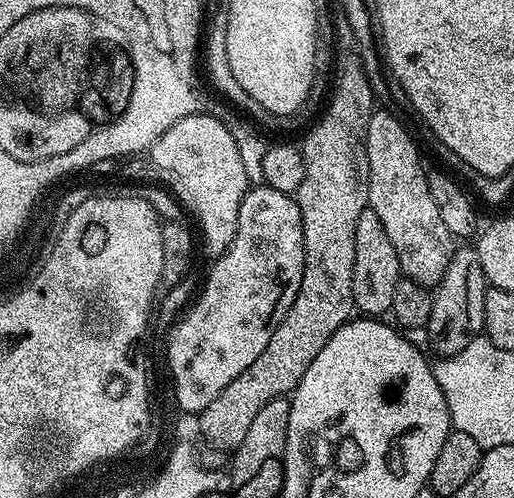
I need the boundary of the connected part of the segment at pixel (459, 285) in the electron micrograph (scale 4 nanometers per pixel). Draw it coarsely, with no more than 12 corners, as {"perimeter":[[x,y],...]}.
{"perimeter":[[455,247],[433,289],[428,344],[439,357],[483,335],[477,247]]}

